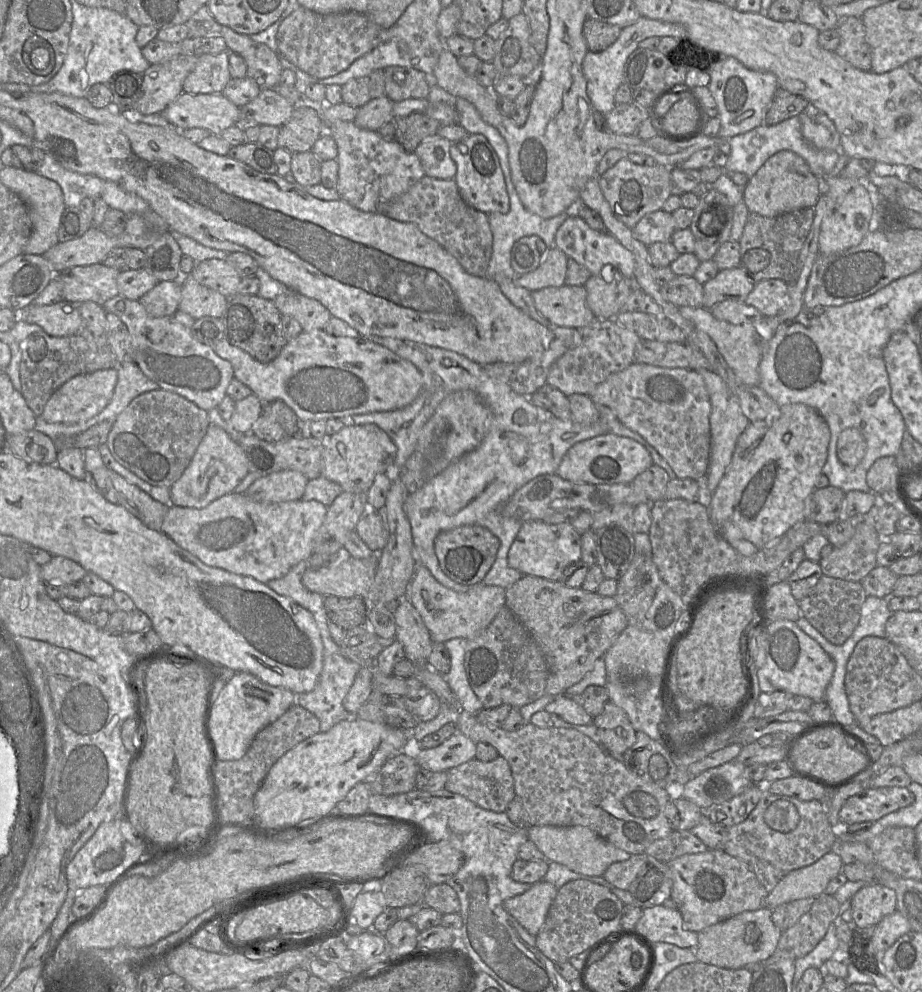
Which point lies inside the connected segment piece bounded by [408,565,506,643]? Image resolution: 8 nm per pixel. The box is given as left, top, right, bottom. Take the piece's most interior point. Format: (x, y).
(447, 614)

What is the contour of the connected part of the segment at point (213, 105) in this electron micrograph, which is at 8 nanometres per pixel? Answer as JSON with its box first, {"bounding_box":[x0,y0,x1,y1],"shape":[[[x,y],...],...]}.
{"bounding_box":[162,92,240,136],"shape":[[[183,92],[162,114],[179,131],[204,128],[220,136],[223,130],[239,124],[240,108],[222,93]]]}

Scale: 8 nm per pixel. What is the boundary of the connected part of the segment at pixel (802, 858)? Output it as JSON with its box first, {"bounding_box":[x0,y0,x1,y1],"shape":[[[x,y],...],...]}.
{"bounding_box":[723,791,839,893],"shape":[[[765,791],[743,822],[727,828],[723,850],[746,862],[769,893],[790,871],[809,866],[829,853],[839,829],[829,822],[824,801],[803,801]]]}

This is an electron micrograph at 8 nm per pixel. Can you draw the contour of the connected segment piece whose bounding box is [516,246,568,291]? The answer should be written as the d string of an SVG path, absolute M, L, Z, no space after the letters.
M553 246L534 271L516 277L516 284L529 291L546 287L560 287L565 284L568 257L559 248Z

